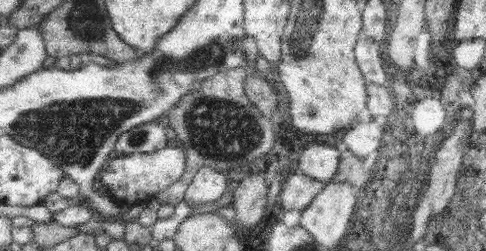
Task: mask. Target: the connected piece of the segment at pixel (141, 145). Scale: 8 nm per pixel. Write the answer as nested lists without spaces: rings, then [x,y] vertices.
[[[156,122],[142,123],[118,137],[114,155],[152,153],[169,144],[162,125]]]

